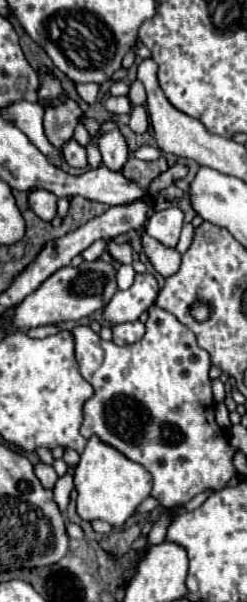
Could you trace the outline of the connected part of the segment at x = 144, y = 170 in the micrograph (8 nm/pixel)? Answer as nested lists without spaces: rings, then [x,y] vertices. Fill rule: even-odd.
[[[128,157],[126,165],[120,169],[124,177],[130,177],[130,181],[138,181],[138,185],[148,185],[156,175],[166,171],[168,163],[164,157],[156,161],[142,161],[136,157]]]

